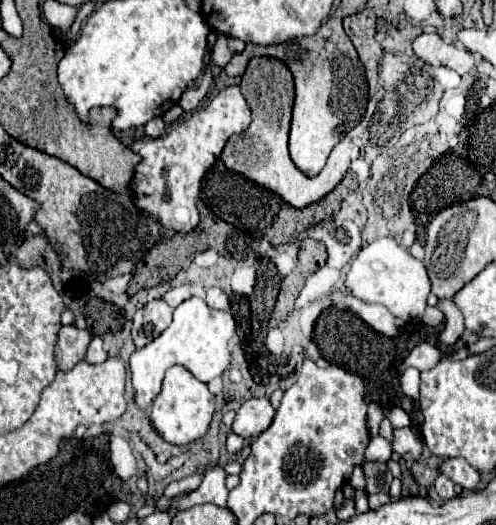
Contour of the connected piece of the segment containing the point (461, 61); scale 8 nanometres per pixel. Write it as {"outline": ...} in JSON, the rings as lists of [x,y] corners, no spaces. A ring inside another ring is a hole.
{"outline":[[[421,33],[413,41],[413,51],[429,65],[445,65],[459,75],[469,73],[475,67],[475,57],[463,47],[447,45],[437,33]]]}

